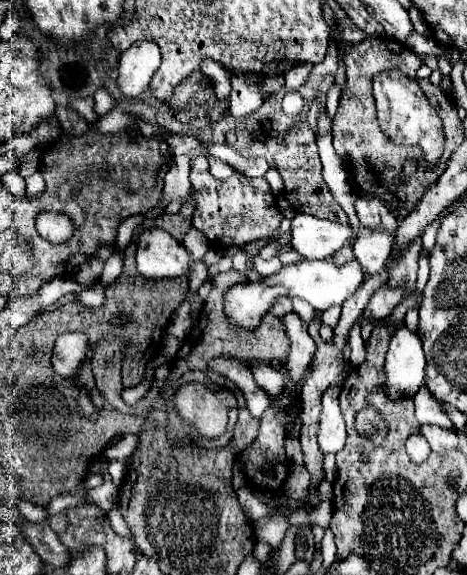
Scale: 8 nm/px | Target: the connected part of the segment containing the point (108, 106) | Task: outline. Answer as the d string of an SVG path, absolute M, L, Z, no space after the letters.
M104 88L98 89L93 98L95 100L95 112L101 118L115 106L115 100L110 96Z

